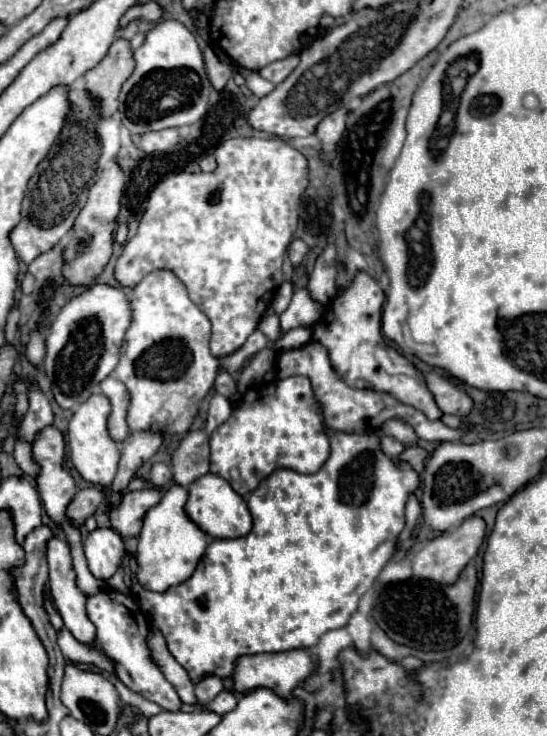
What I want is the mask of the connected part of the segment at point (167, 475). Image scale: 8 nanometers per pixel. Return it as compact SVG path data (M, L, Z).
M164 462L154 464L152 470L150 470L148 480L150 480L154 486L164 486L164 484L168 484L168 482L172 480L172 470L170 470L170 466L164 464Z

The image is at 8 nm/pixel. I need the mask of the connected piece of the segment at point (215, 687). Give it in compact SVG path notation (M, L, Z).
M206 676L206 678L202 678L196 686L194 686L194 690L196 690L196 698L198 698L198 702L200 704L206 704L206 702L210 702L212 698L216 698L216 694L218 692L222 692L222 680L218 678L218 676Z

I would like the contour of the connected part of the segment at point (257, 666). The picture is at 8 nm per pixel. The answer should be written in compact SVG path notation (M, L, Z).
M288 650L288 652L274 652L274 654L254 654L254 656L240 656L234 666L234 692L244 694L254 688L270 688L278 696L286 698L292 690L306 680L314 670L314 660L304 650Z

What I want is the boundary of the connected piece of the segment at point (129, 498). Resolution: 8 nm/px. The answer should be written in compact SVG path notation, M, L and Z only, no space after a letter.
M144 488L144 490L134 490L134 492L126 492L120 500L120 504L116 504L108 516L110 516L110 524L112 528L122 536L122 538L130 538L130 536L138 536L142 530L142 518L144 514L156 506L160 502L162 494L154 488Z

